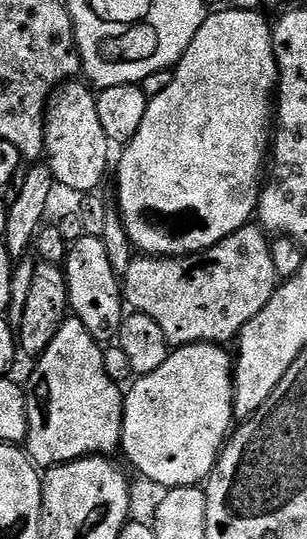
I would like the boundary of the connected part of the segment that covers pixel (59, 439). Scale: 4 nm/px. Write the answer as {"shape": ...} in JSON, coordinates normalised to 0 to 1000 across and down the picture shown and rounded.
{"shape":[[[221,586],[186,609],[186,623],[160,636],[160,646],[130,657],[111,673],[101,711],[85,711],[88,770],[94,794],[81,840],[117,866],[163,868],[235,857],[254,850],[362,846],[391,833],[401,818],[401,742],[404,725],[391,711],[371,709],[342,690],[339,644],[283,614],[277,601],[241,586]]]}

